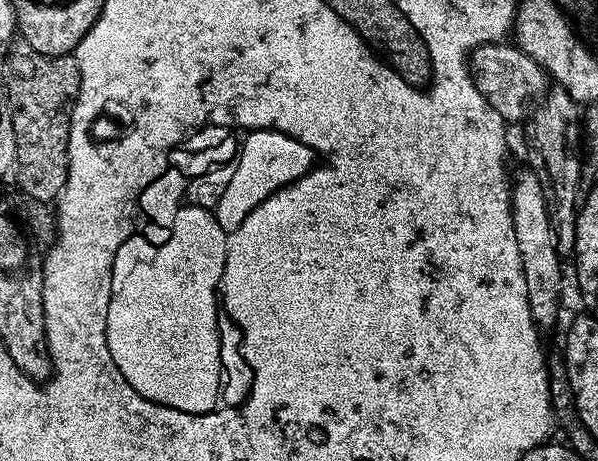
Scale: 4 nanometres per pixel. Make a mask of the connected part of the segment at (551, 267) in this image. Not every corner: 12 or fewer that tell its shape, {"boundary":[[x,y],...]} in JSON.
{"boundary":[[529,168],[514,175],[511,215],[535,325],[559,318],[561,251]]}

